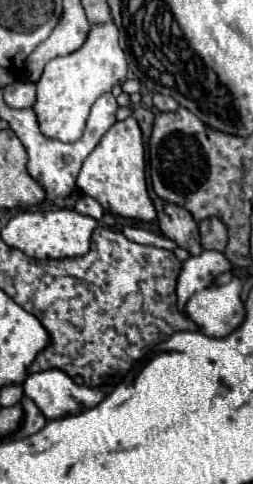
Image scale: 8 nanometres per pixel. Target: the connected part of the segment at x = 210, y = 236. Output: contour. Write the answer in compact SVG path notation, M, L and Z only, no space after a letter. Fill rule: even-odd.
M208 217L200 221L200 237L202 237L204 249L222 253L228 243L228 229L218 217Z

